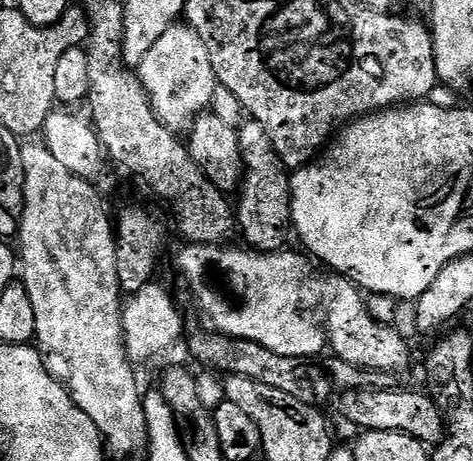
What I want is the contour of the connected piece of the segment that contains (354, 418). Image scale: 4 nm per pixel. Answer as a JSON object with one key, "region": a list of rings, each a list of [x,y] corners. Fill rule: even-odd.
{"region":[[[392,389],[389,391],[352,391],[344,390],[339,395],[339,411],[352,423],[353,426],[359,427],[363,431],[400,431],[409,437],[417,437],[417,441],[428,445],[438,445],[445,438],[445,424],[441,409],[437,409],[435,400],[430,394],[419,391],[399,391]]]}

